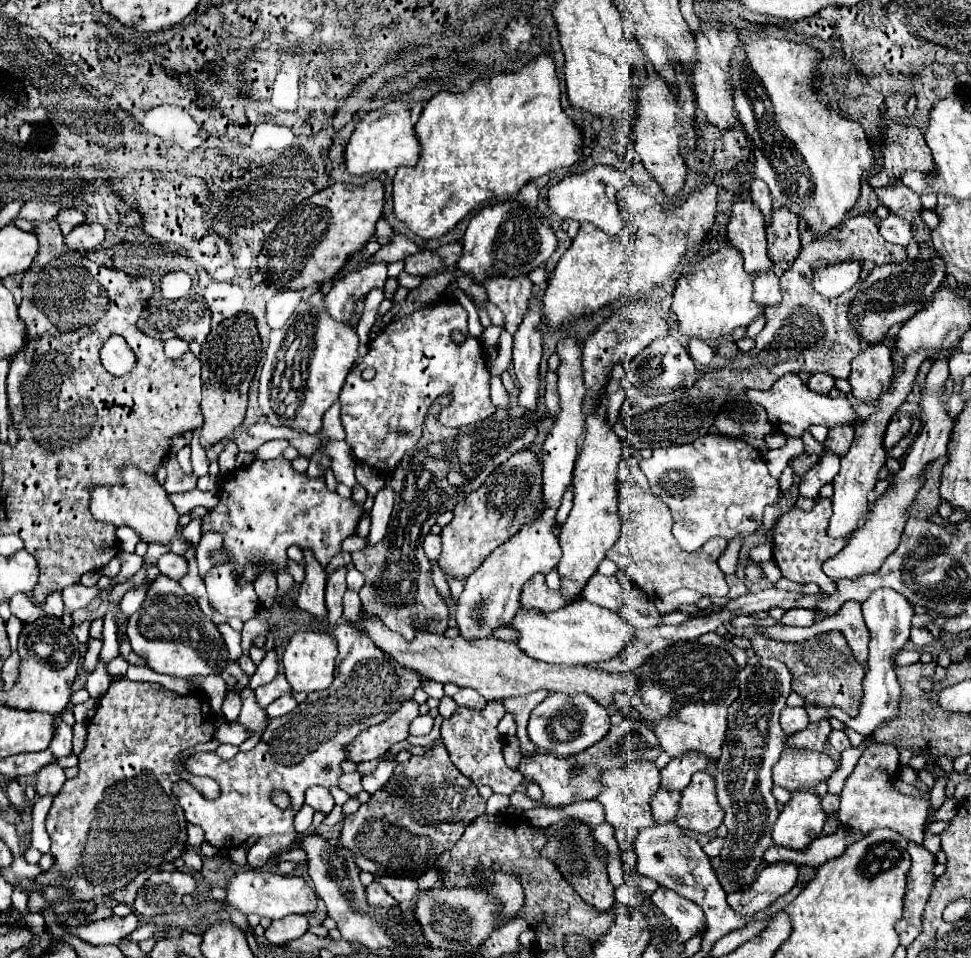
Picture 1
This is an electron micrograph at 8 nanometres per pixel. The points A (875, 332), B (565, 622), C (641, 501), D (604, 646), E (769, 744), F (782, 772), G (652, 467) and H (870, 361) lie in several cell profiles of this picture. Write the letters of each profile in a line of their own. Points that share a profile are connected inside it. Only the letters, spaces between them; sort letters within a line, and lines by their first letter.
A
B D
C
E
F
G
H

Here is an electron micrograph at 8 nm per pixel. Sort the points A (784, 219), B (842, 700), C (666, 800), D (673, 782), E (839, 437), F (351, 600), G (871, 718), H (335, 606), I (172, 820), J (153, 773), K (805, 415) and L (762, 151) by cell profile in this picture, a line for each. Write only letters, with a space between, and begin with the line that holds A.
A
B
C
D
E
F
G
H
I J
K
L

